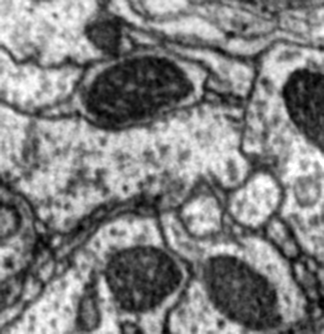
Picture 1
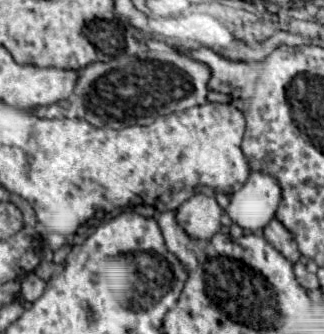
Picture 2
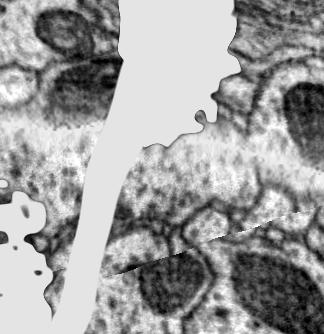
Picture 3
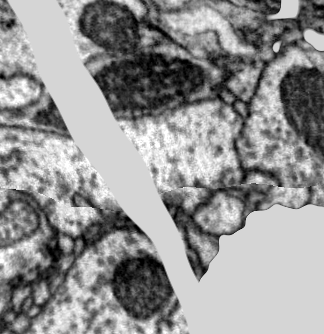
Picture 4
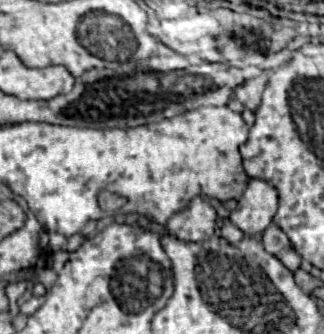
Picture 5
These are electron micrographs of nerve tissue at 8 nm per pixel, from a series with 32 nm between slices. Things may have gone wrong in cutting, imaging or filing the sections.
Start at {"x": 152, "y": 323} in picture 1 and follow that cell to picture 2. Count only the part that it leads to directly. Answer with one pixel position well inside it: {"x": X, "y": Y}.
{"x": 81, "y": 319}

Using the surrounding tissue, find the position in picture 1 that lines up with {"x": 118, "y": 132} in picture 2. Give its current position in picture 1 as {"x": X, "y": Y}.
{"x": 118, "y": 132}

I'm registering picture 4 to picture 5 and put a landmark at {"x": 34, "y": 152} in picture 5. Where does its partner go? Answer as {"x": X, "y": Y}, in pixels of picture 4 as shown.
{"x": 13, "y": 155}

